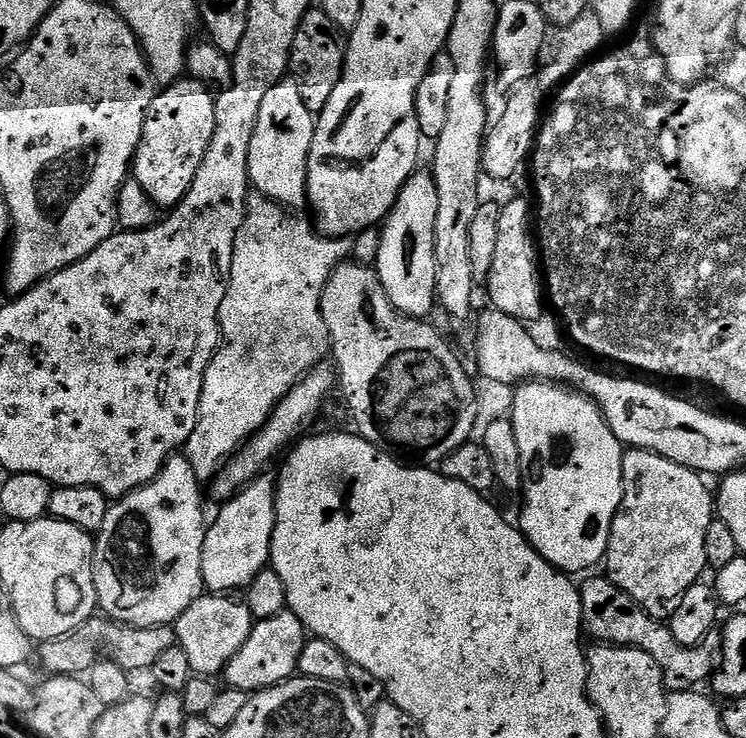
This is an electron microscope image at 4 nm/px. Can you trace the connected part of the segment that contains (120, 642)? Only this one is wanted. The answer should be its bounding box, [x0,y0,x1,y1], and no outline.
[38,614,177,676]

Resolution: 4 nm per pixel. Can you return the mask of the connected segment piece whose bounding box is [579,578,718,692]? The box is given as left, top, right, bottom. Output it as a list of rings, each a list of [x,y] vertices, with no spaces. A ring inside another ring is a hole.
[[[588,580],[579,585],[580,601],[584,611],[583,631],[593,636],[593,641],[605,644],[619,644],[629,648],[646,650],[658,662],[664,675],[664,687],[669,692],[691,692],[701,687],[700,683],[707,681],[717,667],[718,660],[708,646],[691,648],[682,646],[678,638],[674,638],[671,627],[665,621],[655,620],[630,594],[618,590],[611,580]]]

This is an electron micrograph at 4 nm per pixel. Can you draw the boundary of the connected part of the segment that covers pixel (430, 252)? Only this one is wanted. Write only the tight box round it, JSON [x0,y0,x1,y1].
[375,170,438,318]

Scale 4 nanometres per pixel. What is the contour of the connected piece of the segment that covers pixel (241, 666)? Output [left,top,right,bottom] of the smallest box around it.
[227,610,305,694]

